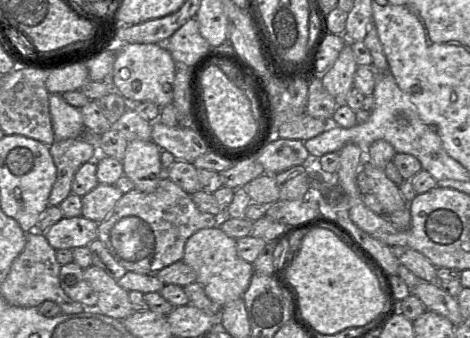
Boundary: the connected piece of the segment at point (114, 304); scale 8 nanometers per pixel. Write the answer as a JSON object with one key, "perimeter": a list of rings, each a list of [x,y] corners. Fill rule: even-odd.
{"perimeter":[[[91,265],[84,269],[84,278],[98,295],[96,309],[104,315],[123,320],[132,314],[129,291],[103,269]]]}

